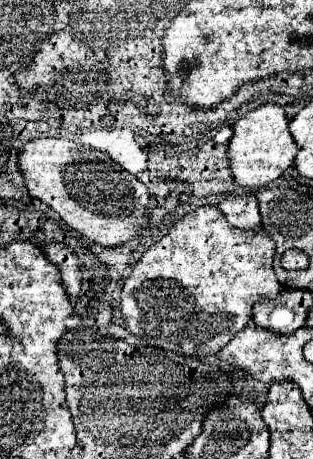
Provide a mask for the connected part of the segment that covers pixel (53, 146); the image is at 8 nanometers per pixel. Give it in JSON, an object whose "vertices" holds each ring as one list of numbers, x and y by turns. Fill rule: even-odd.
{"vertices":[[39,138,19,150,19,170,29,196,53,206,73,230,101,246,119,246,147,224,149,192,107,154,63,138]]}

